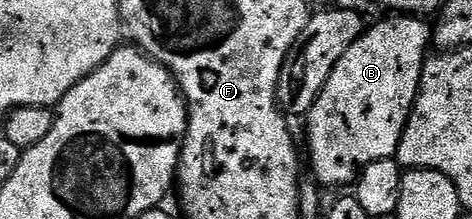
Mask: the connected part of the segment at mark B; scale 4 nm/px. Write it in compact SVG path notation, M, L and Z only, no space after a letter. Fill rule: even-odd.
M387 16L384 22L372 25L363 31L363 34L351 47L345 52L345 56L341 56L341 60L337 60L337 64L333 68L331 75L327 77L325 88L317 96L317 100L313 104L310 114L306 115L307 122L307 150L311 153L311 170L315 173L314 181L320 187L323 186L347 186L350 187L358 178L360 170L364 170L369 164L373 164L377 160L385 160L386 158L395 158L397 148L401 144L401 136L405 132L405 124L409 120L411 110L415 107L415 98L419 95L419 81L423 75L423 63L428 57L427 45L430 47L433 42L433 30L430 25L426 26L419 16Z

